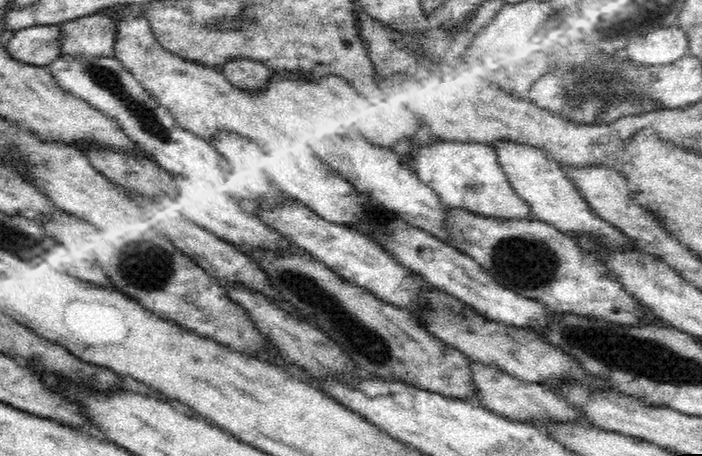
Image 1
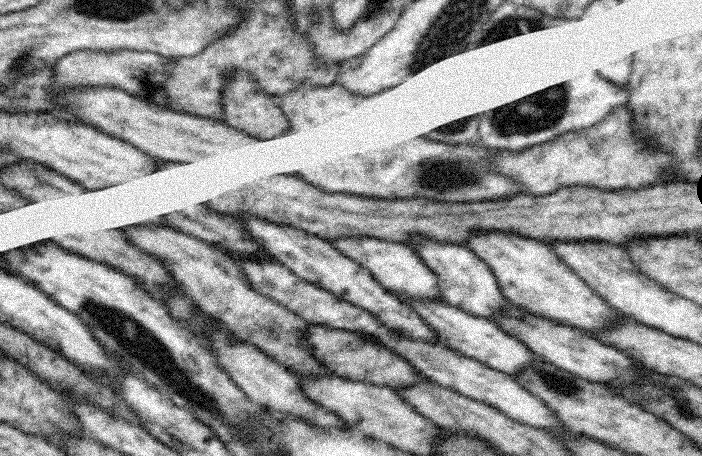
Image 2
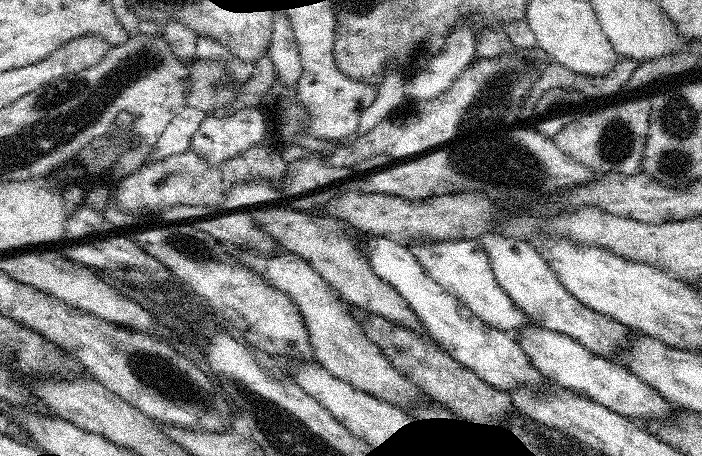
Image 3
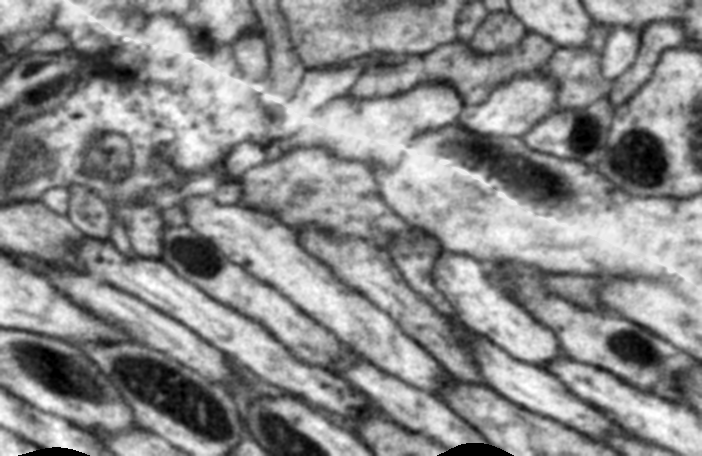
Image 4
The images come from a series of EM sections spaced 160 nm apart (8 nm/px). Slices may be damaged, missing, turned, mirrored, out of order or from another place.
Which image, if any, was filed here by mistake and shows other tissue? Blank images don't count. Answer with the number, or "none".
none

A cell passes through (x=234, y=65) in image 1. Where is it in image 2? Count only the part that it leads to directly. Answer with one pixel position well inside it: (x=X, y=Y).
(x=248, y=110)

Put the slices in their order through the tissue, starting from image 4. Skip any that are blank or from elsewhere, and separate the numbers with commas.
4, 3, 2, 1

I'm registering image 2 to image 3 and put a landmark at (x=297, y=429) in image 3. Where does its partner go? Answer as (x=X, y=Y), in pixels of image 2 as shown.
(x=264, y=442)

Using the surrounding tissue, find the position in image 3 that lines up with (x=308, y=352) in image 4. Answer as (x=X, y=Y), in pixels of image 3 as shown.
(x=321, y=353)

